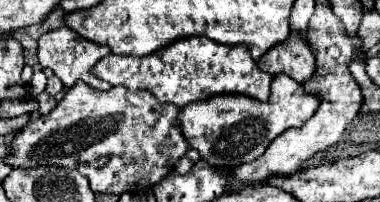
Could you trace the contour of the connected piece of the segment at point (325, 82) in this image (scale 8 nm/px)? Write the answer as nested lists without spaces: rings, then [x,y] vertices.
[[[311,20],[309,32],[307,32],[307,42],[313,50],[315,56],[315,72],[313,76],[305,82],[305,88],[313,94],[321,96],[321,106],[317,112],[299,128],[299,130],[289,130],[277,136],[273,144],[253,160],[253,164],[241,164],[233,170],[233,180],[237,184],[253,184],[253,182],[267,182],[273,176],[293,176],[303,168],[303,162],[311,160],[317,152],[327,150],[329,146],[335,146],[339,138],[343,136],[347,124],[357,116],[363,96],[359,84],[351,78],[347,64],[355,56],[353,50],[361,48],[361,38],[347,38],[345,28],[341,24],[337,26],[315,26]]]

